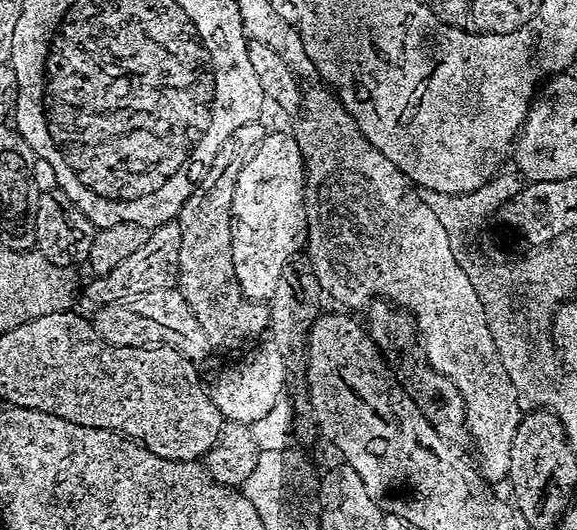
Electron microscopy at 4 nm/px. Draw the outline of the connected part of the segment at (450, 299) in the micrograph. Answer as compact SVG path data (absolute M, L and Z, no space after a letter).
M316 84L304 90L300 112L296 114L297 126L292 126L291 132L299 143L305 164L305 210L309 224L307 256L313 264L320 292L330 293L341 304L338 306L350 310L384 299L412 317L429 366L455 383L465 400L466 414L471 421L473 417L473 441L481 456L481 476L490 483L504 482L509 476L511 449L523 416L523 400L517 391L514 374L510 370L508 373L496 357L499 345L489 334L475 288L452 253L446 228L439 223L434 211L421 201L421 194L413 182L361 134L337 94L324 84Z

